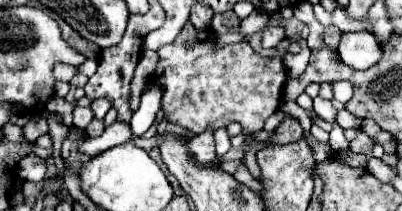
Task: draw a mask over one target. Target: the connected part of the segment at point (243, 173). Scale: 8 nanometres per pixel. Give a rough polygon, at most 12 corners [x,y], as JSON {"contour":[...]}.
{"contour":[[244,158],[236,168],[234,178],[256,194],[262,192],[262,184],[254,180]]}

